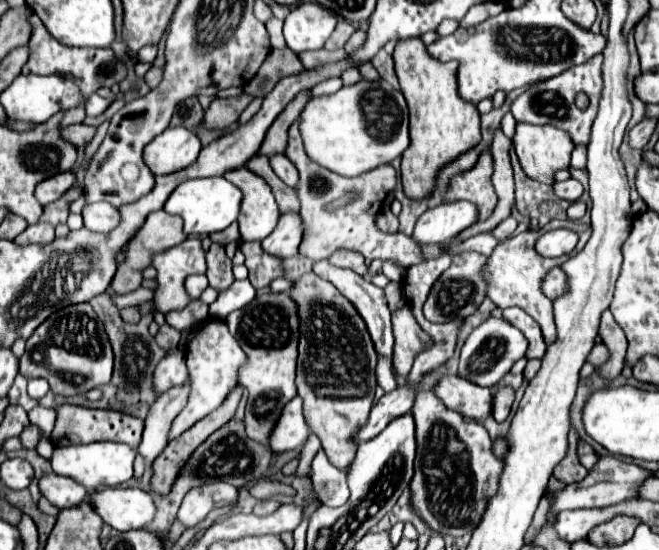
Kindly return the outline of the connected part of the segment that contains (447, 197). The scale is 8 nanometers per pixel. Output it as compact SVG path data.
M484 149L472 169L450 179L448 191L444 193L444 203L472 201L478 209L478 219L490 217L498 201L492 185L492 171L494 171L492 153L490 149Z

